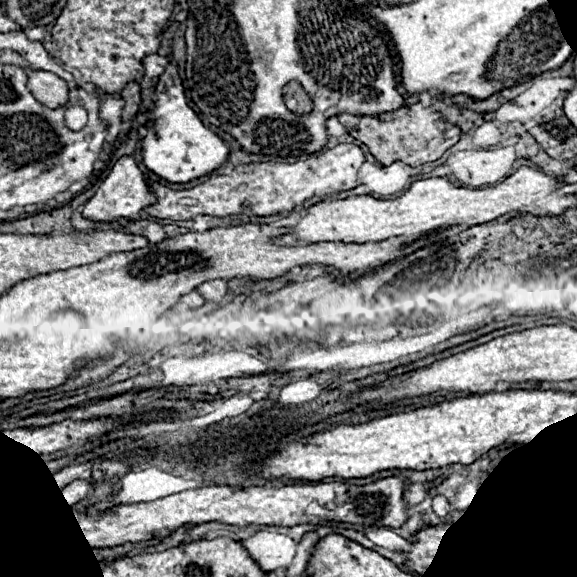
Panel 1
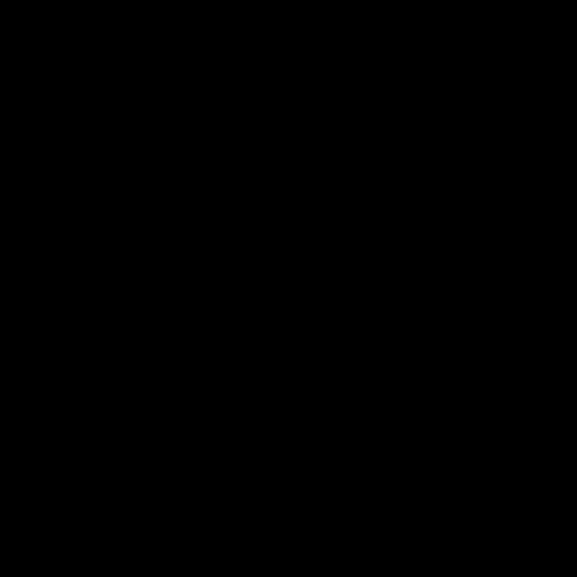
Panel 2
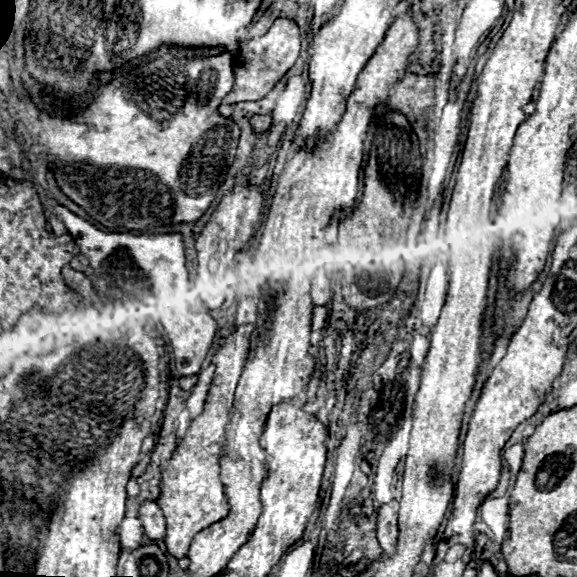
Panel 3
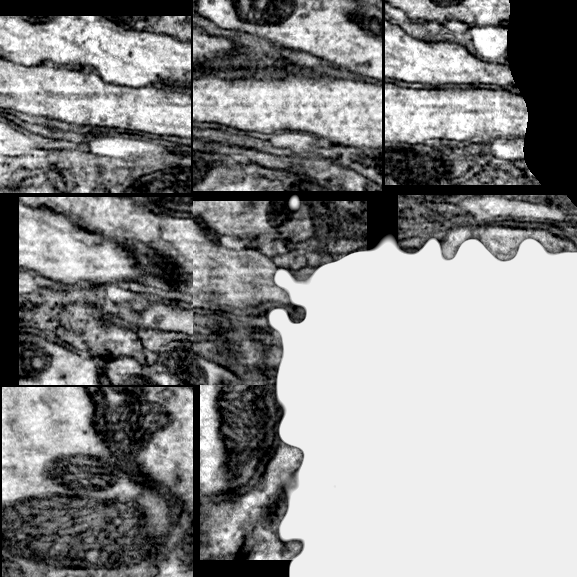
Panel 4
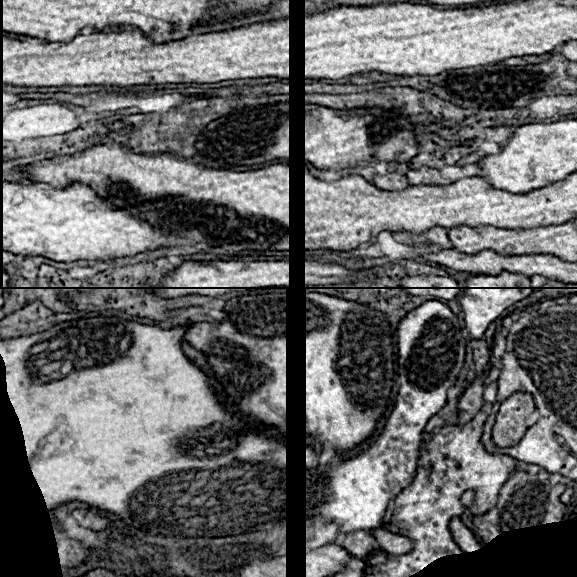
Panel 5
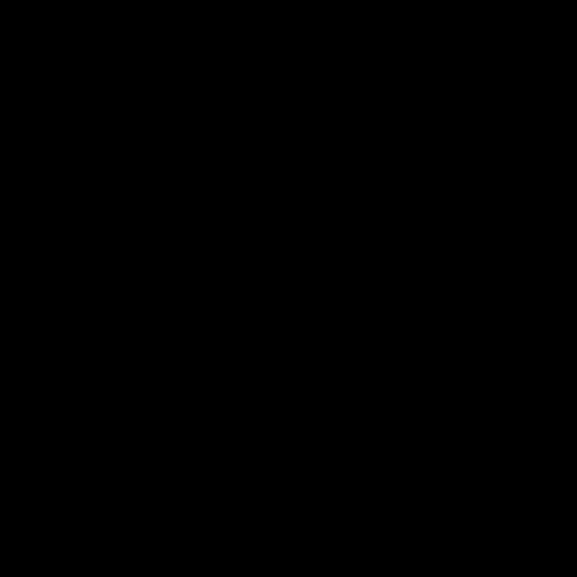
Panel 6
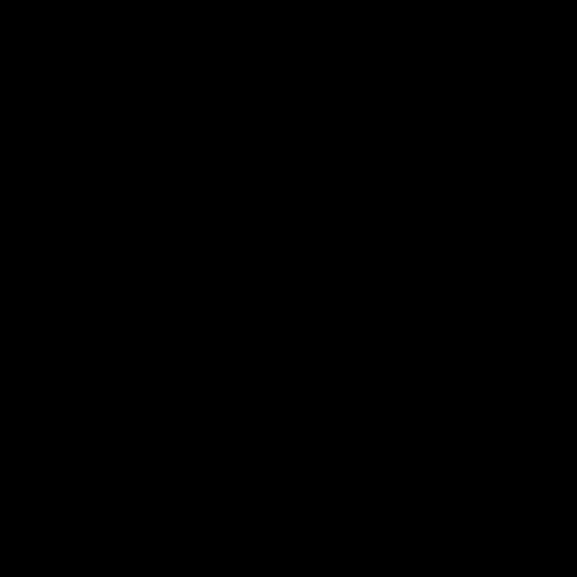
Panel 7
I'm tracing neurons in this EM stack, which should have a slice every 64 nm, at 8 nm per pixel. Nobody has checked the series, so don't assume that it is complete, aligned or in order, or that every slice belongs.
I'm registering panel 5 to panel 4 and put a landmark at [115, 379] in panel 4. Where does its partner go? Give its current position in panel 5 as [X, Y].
[192, 349]

